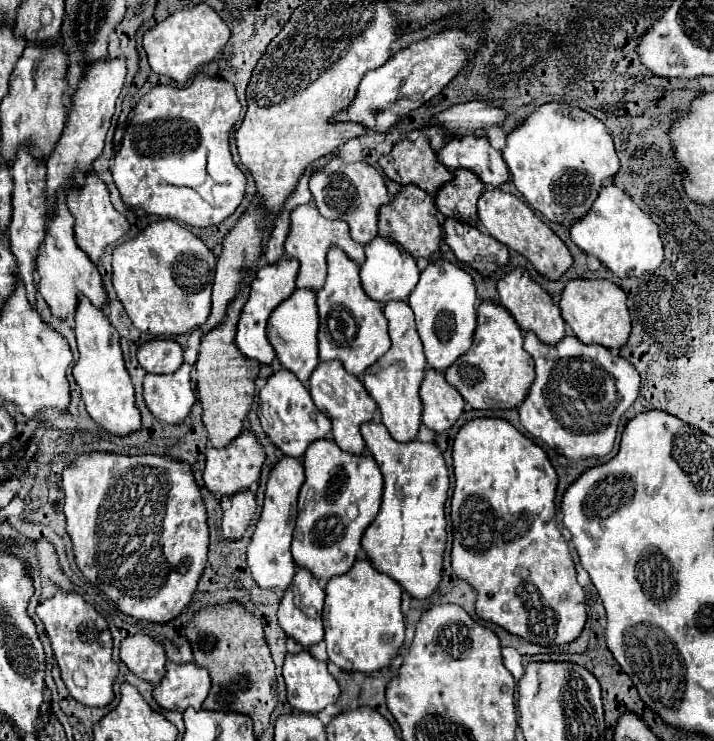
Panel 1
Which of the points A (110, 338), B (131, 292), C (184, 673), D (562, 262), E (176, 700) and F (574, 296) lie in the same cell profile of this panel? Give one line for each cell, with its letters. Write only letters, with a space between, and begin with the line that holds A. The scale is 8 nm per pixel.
A
B
C E
D
F

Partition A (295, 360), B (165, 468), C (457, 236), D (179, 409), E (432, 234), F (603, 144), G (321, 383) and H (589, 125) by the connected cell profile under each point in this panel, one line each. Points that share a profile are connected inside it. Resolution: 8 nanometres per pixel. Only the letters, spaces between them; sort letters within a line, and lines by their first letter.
A
B
C
D
E
F H
G

